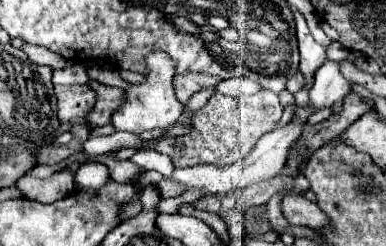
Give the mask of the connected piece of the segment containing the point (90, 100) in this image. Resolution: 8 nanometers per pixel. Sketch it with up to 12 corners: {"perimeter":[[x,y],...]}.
{"perimeter":[[55,86],[61,122],[77,122],[95,104],[87,86]]}

